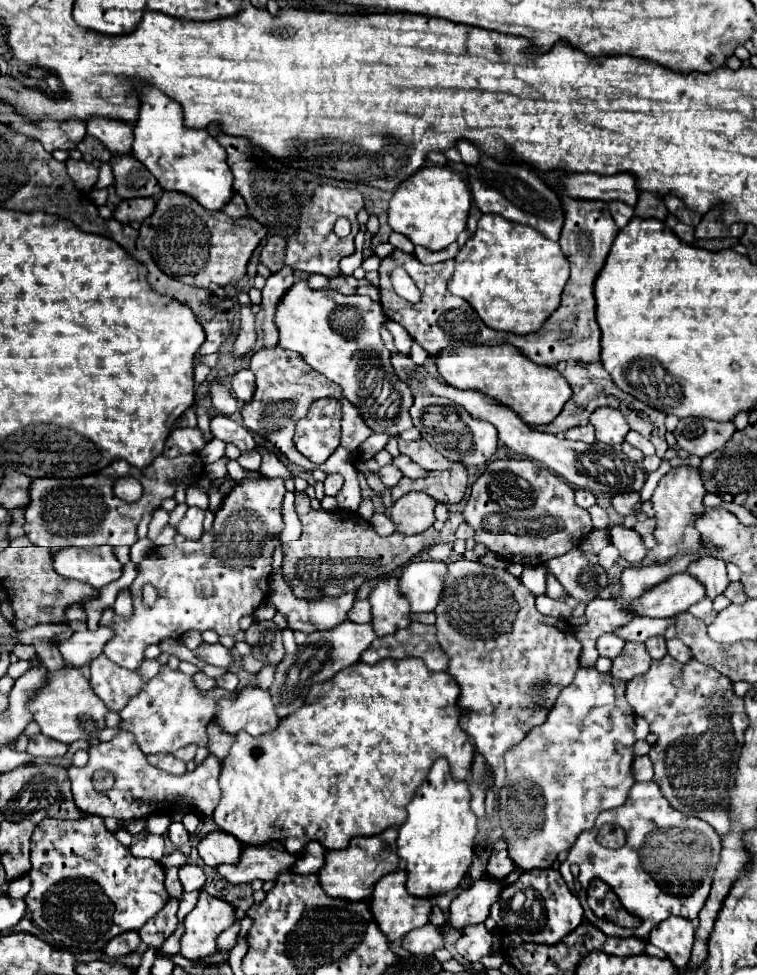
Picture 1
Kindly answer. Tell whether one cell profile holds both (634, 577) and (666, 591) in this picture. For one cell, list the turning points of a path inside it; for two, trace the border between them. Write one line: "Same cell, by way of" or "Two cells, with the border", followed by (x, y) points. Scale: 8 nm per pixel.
Two cells, with the border (624, 608), (630, 604), (630, 601), (637, 600), (647, 590), (660, 584), (663, 580), (675, 574), (686, 573)

